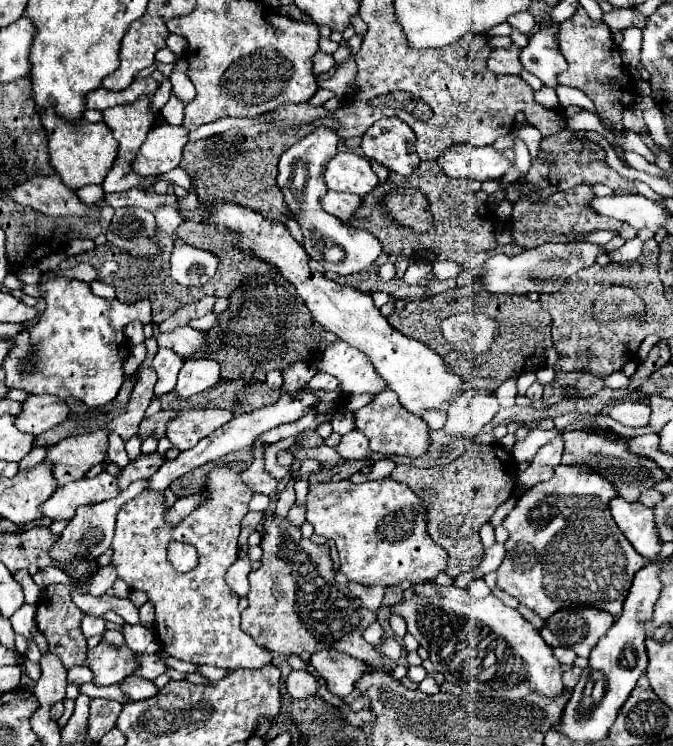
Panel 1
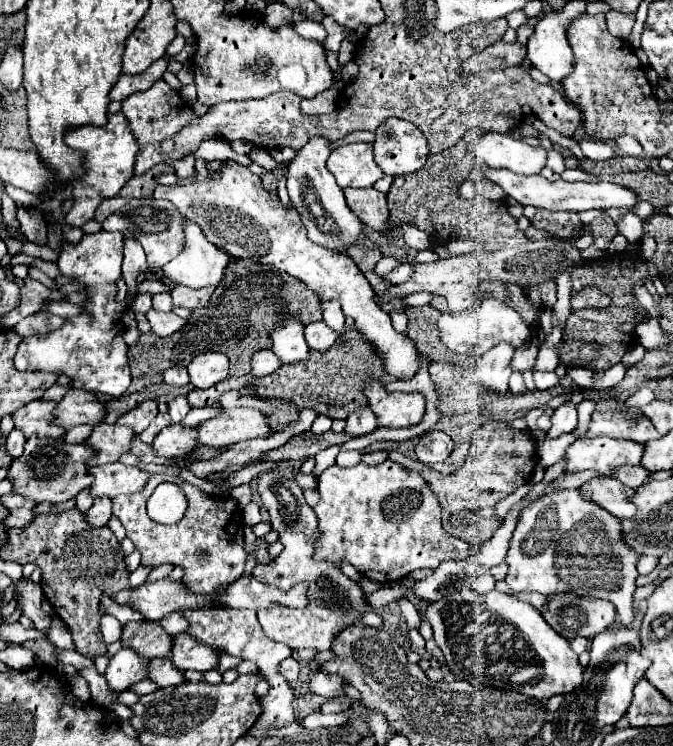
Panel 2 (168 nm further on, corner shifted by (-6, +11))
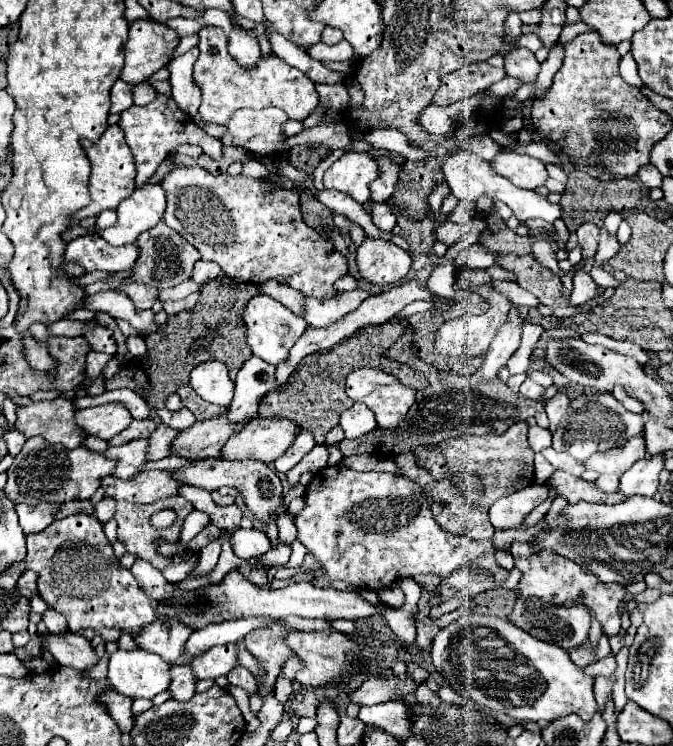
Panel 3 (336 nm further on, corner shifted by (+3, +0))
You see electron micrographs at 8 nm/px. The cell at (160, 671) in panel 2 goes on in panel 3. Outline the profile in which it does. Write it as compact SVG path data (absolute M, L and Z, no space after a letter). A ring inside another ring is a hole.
M174 664L170 669L172 681L170 682L170 696L178 702L186 702L194 696L194 684L196 678L190 672L188 664Z

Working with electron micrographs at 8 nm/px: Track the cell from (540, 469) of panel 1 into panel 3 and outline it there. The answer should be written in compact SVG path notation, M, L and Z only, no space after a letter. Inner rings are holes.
M558 392L548 404L546 404L546 414L550 418L550 432L554 428L558 428L558 424L566 418L566 412L568 412L568 406L570 406L570 400L564 392Z

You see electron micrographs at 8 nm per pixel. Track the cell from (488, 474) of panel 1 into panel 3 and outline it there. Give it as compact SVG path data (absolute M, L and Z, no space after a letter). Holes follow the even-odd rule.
M526 422L512 424L504 434L486 434L486 436L470 436L462 434L438 444L444 458L450 464L448 478L436 482L424 468L418 468L414 462L412 452L398 454L394 458L398 466L398 474L406 476L420 484L426 492L428 504L434 512L434 520L438 526L450 534L470 536L474 540L484 540L494 534L494 526L488 520L488 508L498 500L504 498L522 486L526 486L534 472L534 452L526 440Z

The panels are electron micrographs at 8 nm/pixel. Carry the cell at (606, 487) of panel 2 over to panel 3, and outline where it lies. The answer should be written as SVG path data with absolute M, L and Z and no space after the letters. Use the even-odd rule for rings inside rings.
M556 470L550 478L548 484L556 488L558 494L562 494L568 504L578 504L578 502L602 502L602 492L592 484L584 482L582 478L576 478L568 472Z

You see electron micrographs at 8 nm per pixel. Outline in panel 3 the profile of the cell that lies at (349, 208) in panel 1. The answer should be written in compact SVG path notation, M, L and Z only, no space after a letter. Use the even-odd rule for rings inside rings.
M366 236L356 248L356 262L362 278L372 284L400 282L412 266L412 258L406 250L388 240L376 240L372 236Z

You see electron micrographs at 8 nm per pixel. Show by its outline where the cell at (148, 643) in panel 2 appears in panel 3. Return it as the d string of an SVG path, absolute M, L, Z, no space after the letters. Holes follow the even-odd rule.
M159 615L154 624L148 624L142 628L142 632L138 632L138 636L134 636L134 642L138 648L154 652L168 664L174 664L184 652L184 642L190 634L192 630L188 626L168 616Z

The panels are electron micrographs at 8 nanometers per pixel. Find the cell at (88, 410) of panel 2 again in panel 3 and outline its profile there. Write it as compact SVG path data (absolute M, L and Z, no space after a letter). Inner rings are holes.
M104 404L78 412L78 426L86 428L86 436L98 436L102 440L110 440L122 428L128 428L130 422L132 416L122 404Z

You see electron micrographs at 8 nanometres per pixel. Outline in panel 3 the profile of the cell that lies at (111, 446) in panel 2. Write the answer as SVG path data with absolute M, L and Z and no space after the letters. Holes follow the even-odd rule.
M130 440L128 444L116 446L116 448L106 448L106 452L102 452L106 458L116 460L116 468L114 468L114 478L122 478L128 480L134 474L140 472L140 464L146 462L146 440Z

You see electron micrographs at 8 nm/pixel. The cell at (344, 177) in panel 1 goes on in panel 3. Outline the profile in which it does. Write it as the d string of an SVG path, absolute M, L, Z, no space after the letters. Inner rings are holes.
M350 152L324 172L324 186L340 190L364 204L370 198L370 184L378 178L378 166L368 154Z

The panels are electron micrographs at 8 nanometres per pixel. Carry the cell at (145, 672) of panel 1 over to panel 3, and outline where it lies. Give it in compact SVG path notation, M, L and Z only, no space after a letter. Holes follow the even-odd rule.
M234 644L210 648L210 652L204 652L202 656L194 656L194 660L190 660L190 668L196 680L226 676L234 666L236 666Z

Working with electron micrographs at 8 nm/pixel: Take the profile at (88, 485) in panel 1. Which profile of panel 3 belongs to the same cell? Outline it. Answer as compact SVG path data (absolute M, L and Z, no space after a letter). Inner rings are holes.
M150 470L140 472L134 480L112 480L102 478L104 494L114 498L116 502L136 502L136 504L150 504L158 498L166 498L178 494L182 482L170 476L170 470Z

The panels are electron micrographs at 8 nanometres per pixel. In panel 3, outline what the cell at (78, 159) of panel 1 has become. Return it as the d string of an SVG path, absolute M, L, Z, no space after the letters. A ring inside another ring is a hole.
M108 126L104 136L100 138L100 142L90 142L90 140L82 140L82 148L88 154L88 160L92 164L92 204L80 208L72 218L70 218L70 228L78 226L80 220L90 218L90 216L98 216L104 210L116 210L118 204L128 198L134 192L134 176L136 176L136 168L134 168L134 158L130 154L130 148L124 140L124 132L120 130L120 126Z

